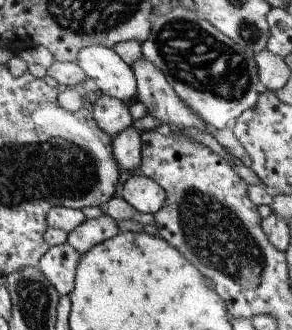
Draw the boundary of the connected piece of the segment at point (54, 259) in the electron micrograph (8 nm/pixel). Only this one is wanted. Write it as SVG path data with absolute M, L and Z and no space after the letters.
M67 241L51 246L40 259L39 268L61 296L69 296L74 288L76 267L80 255Z

